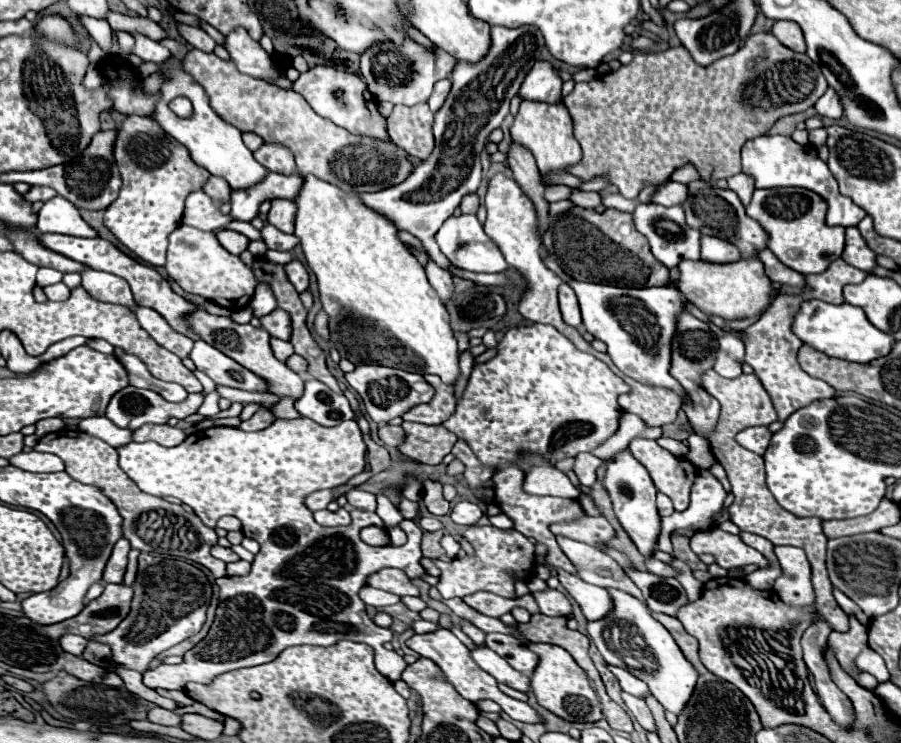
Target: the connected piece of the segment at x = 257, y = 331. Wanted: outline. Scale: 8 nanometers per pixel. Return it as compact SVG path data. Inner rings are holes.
M196 309L190 317L188 317L188 325L192 331L196 331L206 343L210 343L212 347L216 347L218 351L222 351L224 355L228 355L230 359L238 361L242 367L246 367L248 371L254 371L254 375L258 375L260 379L268 379L268 393L276 395L276 397L290 397L294 401L298 401L302 397L302 387L304 381L300 375L296 375L294 371L290 371L286 367L286 363L278 361L270 349L270 335L260 329L260 327L252 327L248 325L238 325L234 321L230 321L228 317L218 317L218 315L210 315L206 311Z

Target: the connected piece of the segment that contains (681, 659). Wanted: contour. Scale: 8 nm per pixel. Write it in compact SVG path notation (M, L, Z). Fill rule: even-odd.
M608 589L608 593L614 603L610 611L612 615L606 615L606 619L588 621L586 631L590 641L596 645L596 649L606 659L606 663L612 663L616 667L628 669L630 673L638 675L666 711L680 715L682 707L688 703L696 685L698 675L694 667L690 667L688 659L682 655L680 647L674 643L666 627L662 627L662 623L658 623L650 615L646 603L620 589Z

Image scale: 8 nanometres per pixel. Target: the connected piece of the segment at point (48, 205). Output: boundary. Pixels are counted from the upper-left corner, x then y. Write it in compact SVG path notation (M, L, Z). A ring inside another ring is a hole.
M60 195L52 197L38 211L36 229L40 233L62 233L74 237L96 237L98 233L80 217L80 211Z

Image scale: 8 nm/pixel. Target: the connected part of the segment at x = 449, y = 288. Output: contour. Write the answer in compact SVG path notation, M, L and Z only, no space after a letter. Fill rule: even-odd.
M428 261L424 265L424 271L426 271L426 277L430 281L430 285L436 289L436 293L440 295L442 301L448 301L452 291L454 291L454 283L452 283L452 275L444 269L440 269L434 261Z

